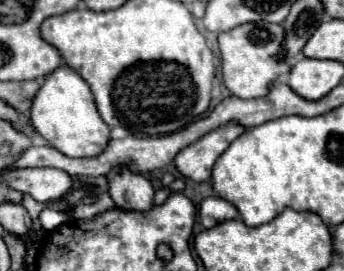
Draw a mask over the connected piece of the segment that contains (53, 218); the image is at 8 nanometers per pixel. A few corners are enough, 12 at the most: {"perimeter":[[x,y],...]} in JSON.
{"perimeter":[[46,207],[40,213],[44,231],[60,227],[72,217],[72,211]]}

